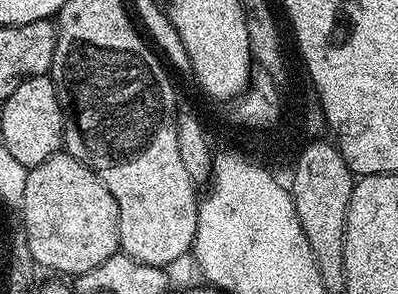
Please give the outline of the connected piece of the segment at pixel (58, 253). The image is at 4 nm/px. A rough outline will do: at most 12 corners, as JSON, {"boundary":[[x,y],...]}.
{"boundary":[[74,155],[29,168],[38,268],[76,277],[118,254],[119,209]]}

